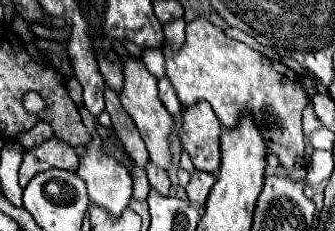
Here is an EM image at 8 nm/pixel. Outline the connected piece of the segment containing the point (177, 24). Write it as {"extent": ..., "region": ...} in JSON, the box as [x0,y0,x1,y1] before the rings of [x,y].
{"extent":[163,18,186,52],"region":[[[182,18],[163,25],[165,45],[170,45],[173,52],[177,52],[185,41],[185,27],[186,23]]]}

